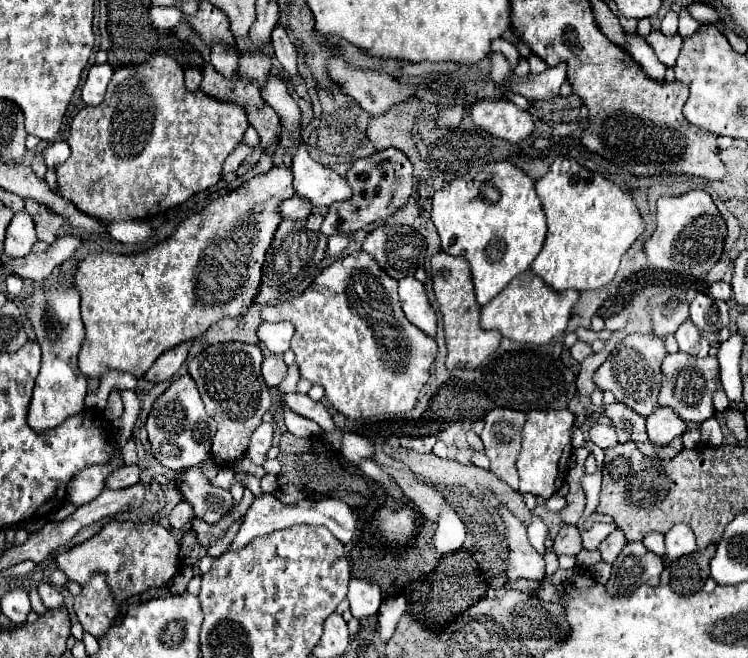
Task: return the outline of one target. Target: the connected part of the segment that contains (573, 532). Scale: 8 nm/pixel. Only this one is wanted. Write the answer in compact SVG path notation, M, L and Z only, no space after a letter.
M562 526L554 538L554 552L558 556L576 556L582 550L582 538L576 526Z

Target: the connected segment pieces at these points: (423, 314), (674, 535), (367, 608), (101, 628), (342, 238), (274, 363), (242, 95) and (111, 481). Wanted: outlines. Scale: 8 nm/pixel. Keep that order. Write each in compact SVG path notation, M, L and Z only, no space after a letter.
M406 276L398 282L398 294L400 294L400 302L406 318L414 326L418 326L424 334L434 338L438 328L438 318L430 304L424 284L418 282L414 276Z
M674 524L666 534L666 556L670 560L676 560L692 552L696 552L696 540L692 528L688 524Z
M352 578L348 588L348 602L354 618L366 618L376 614L382 604L382 594L378 584L362 578Z
M96 574L90 584L82 588L82 594L74 598L74 612L86 632L94 634L96 638L106 634L108 626L118 616L118 604L114 602L114 596L102 574Z
M334 234L334 236L330 236L330 240L328 240L328 248L326 248L326 256L338 256L346 246L348 246L348 236L346 234Z
M276 354L264 358L264 362L262 362L264 380L266 380L266 384L268 384L270 388L274 388L274 390L280 386L282 378L286 376L286 370L288 370L288 366L284 364L282 356L276 356Z
M210 64L202 72L202 84L200 90L212 98L222 98L224 102L232 102L240 108L260 108L264 106L264 100L260 96L260 88L256 84L244 82L240 76L224 78L218 74Z
M120 466L118 470L114 470L112 474L106 476L104 488L112 488L112 490L128 488L128 486L134 486L138 480L140 480L138 466Z

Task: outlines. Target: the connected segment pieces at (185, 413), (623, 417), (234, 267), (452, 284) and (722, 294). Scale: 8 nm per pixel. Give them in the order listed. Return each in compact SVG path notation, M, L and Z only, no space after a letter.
M186 374L180 376L152 406L152 412L148 414L146 422L148 440L152 446L154 458L170 468L170 470L184 470L190 466L198 466L198 462L204 462L210 454L210 444L216 434L216 422L214 418L206 416L202 398L198 394L196 382Z
M594 390L590 394L590 400L596 408L602 408L602 412L612 420L612 426L618 432L618 440L620 442L648 442L648 434L646 434L646 418L636 414L632 408L628 408L626 404L604 404L602 400L602 390Z
M274 164L266 174L254 176L252 180L246 180L240 188L236 188L236 190L232 190L232 192L220 196L218 200L210 202L210 206L206 206L202 212L198 212L198 214L190 216L186 222L182 222L182 224L176 228L176 232L172 234L172 238L168 238L166 242L162 242L162 244L158 244L158 246L154 246L154 248L150 248L150 250L146 250L146 252L130 254L130 256L108 254L108 252L88 254L88 256L78 264L76 274L74 274L74 284L72 284L72 286L78 290L78 294L82 296L82 320L84 320L84 328L86 328L84 346L82 346L80 358L78 358L78 366L80 366L82 374L88 376L88 378L100 378L100 376L102 376L104 372L108 372L108 370L118 370L118 372L128 372L128 374L132 374L134 378L144 378L146 370L154 364L154 360L156 360L162 352L166 352L166 350L170 350L170 348L174 348L174 346L178 346L178 344L182 344L182 342L186 342L186 340L200 338L214 322L218 322L218 320L222 320L222 318L236 318L236 316L244 314L244 312L250 308L254 296L258 294L264 256L266 256L266 250L268 250L268 246L270 246L270 242L272 242L272 238L274 238L274 232L276 232L280 220L282 220L282 218L278 216L278 204L280 204L282 200L290 198L290 196L294 196L292 170L290 170L288 166L284 166L284 164Z
M438 252L432 256L432 280L434 280L434 294L442 312L444 332L448 342L448 358L446 368L476 368L484 358L496 352L502 336L494 330L480 328L480 306L474 296L474 284L470 274L470 264L466 258L458 258L446 252Z
M714 282L710 286L710 296L718 298L718 300L730 300L732 298L732 288L726 282Z

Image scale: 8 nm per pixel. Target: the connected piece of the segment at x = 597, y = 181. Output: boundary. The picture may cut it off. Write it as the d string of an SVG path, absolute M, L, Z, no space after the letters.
M556 158L536 182L548 220L548 234L544 248L532 262L532 270L558 292L568 288L580 292L596 290L614 278L620 258L646 230L646 224L628 190L580 166L576 160L570 160L568 172L560 172L562 160Z

